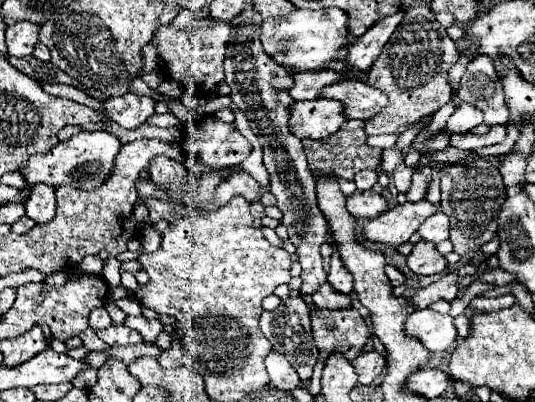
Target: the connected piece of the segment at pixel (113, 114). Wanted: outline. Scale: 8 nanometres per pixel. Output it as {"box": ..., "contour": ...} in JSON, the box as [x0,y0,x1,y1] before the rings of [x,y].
{"box":[102,94,156,128],"contour":[[[124,94],[118,98],[110,98],[102,104],[110,112],[110,118],[122,128],[138,128],[144,120],[148,120],[154,114],[156,102],[150,96]]]}

